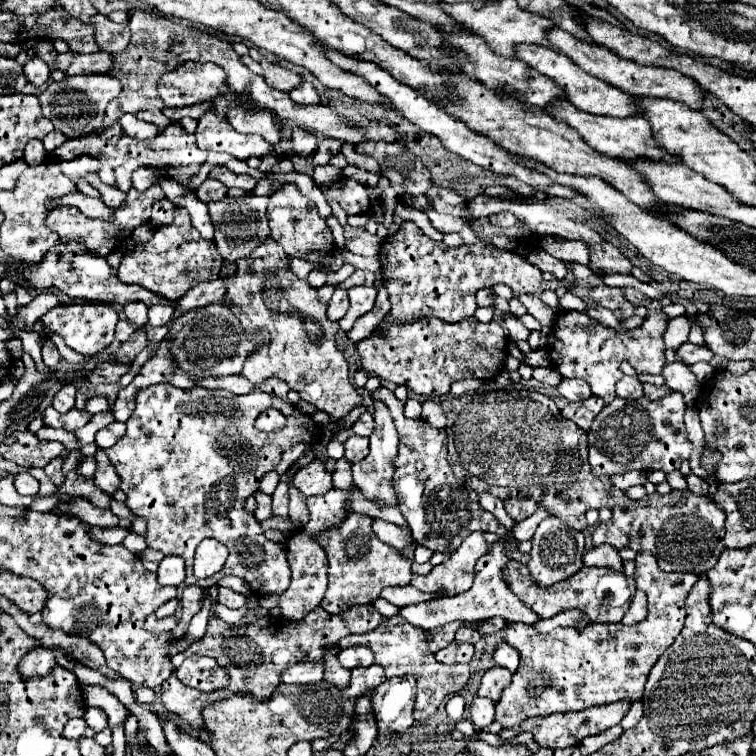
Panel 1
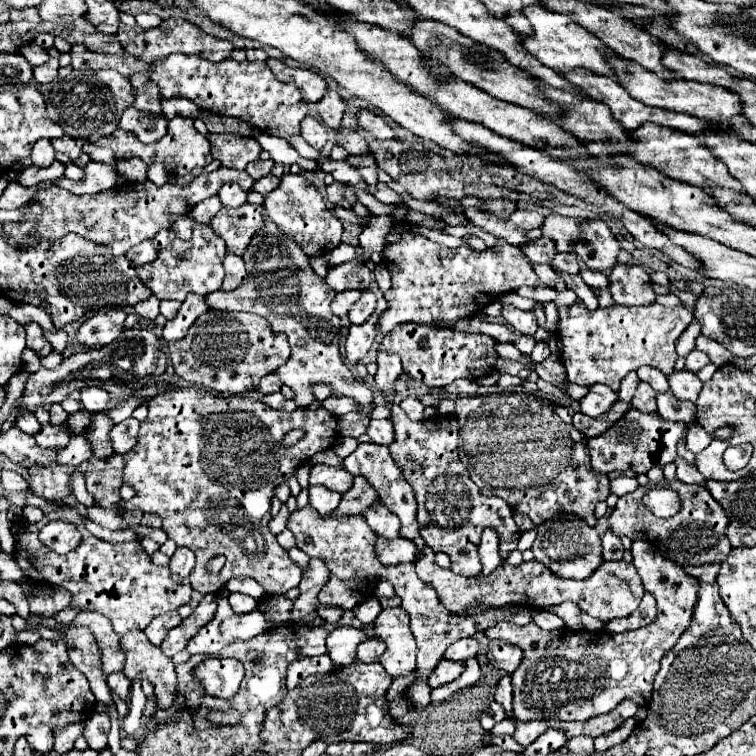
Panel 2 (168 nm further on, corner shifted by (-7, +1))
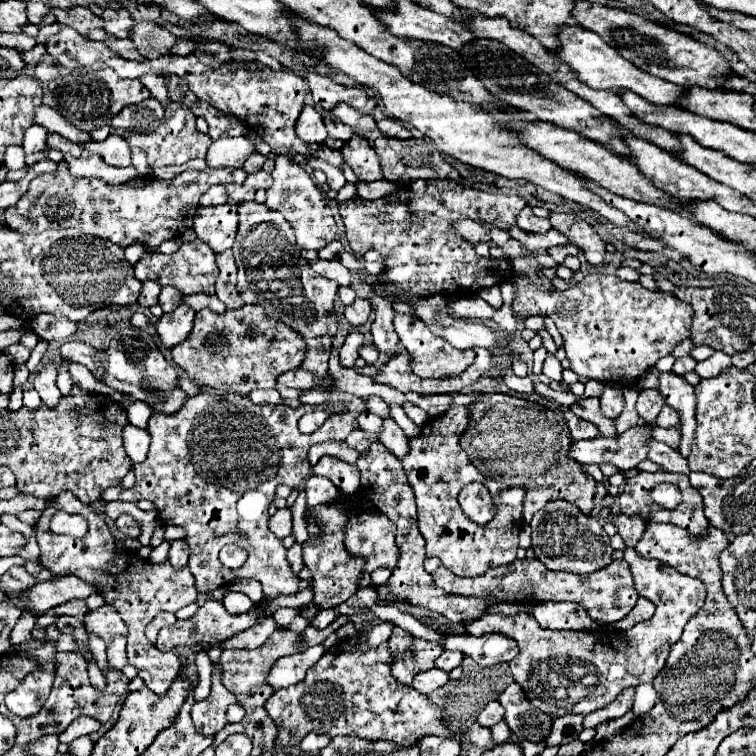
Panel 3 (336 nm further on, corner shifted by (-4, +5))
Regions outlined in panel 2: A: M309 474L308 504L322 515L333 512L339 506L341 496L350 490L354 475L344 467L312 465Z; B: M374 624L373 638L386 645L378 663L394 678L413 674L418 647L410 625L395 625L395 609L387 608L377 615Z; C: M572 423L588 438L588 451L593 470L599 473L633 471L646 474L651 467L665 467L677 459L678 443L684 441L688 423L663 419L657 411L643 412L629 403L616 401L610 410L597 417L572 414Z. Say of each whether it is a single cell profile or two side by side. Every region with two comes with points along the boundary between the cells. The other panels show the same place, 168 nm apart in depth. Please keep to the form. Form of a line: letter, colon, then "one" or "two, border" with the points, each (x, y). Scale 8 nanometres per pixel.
A: two, border (310, 486), (322, 485), (341, 494)
B: one
C: two, border (631, 407), (600, 434), (588, 438)

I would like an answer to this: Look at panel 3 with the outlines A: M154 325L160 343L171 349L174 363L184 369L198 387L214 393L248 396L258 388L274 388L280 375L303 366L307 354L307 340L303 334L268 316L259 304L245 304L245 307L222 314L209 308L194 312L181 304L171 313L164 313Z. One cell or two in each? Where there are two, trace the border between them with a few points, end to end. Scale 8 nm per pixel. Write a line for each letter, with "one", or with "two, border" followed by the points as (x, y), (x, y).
A: two, border (195, 312), (191, 331), (184, 340), (171, 349)

